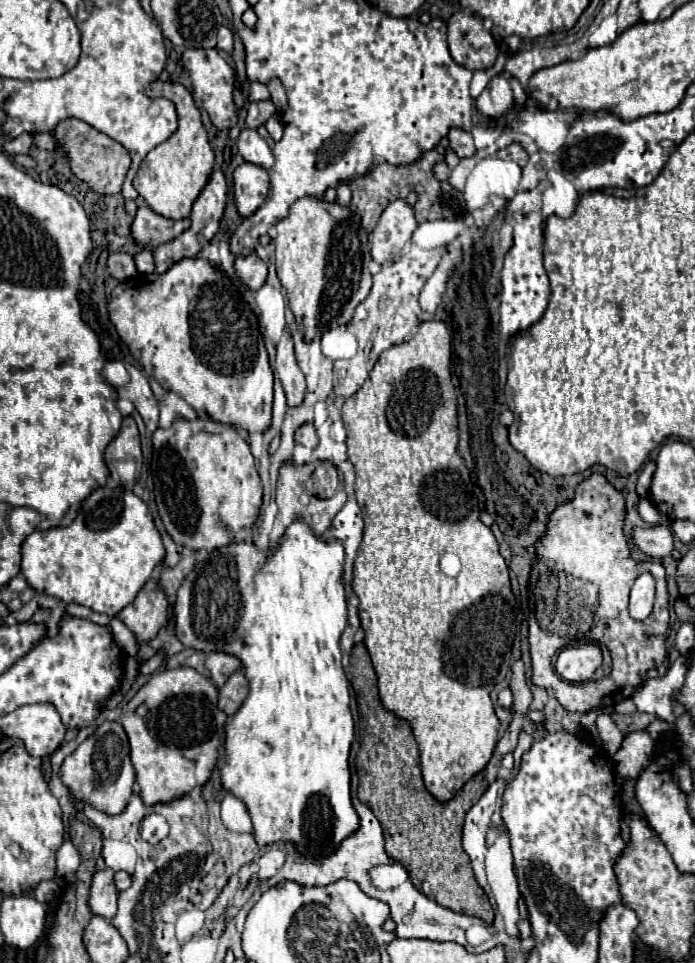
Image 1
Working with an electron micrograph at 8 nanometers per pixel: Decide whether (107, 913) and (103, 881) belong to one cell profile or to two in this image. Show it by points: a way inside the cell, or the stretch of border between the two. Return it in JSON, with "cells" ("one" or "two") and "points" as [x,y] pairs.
{"cells":"one","points":[[96,897]]}

